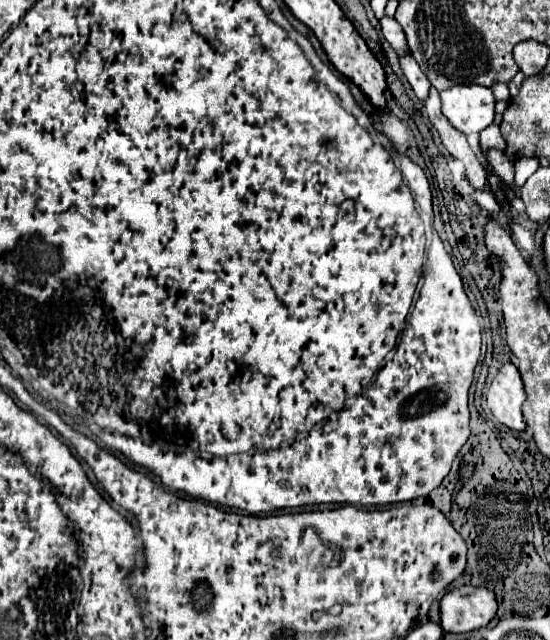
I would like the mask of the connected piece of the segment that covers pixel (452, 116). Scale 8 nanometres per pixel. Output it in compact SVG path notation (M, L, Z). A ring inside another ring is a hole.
M454 85L440 91L444 117L464 135L480 133L494 121L496 97L480 85Z

